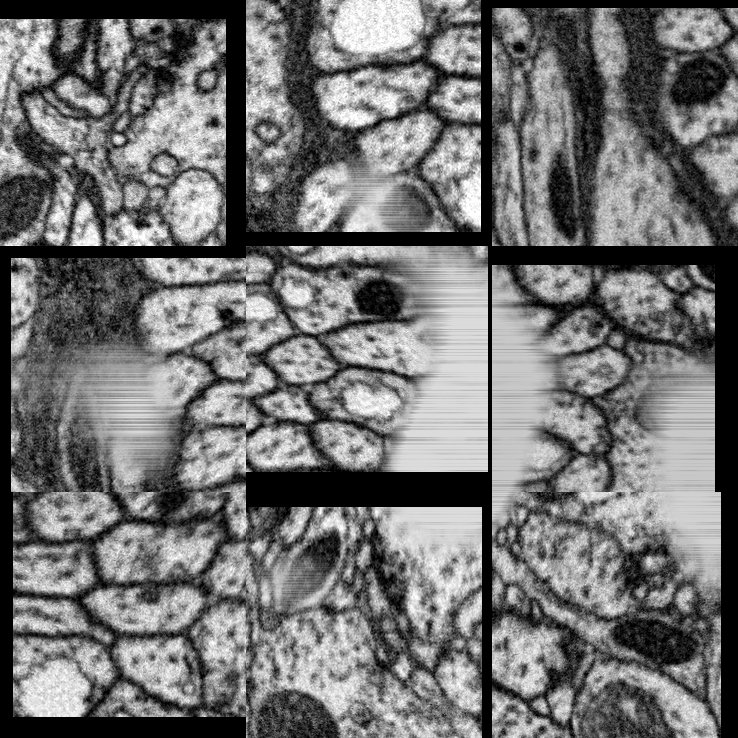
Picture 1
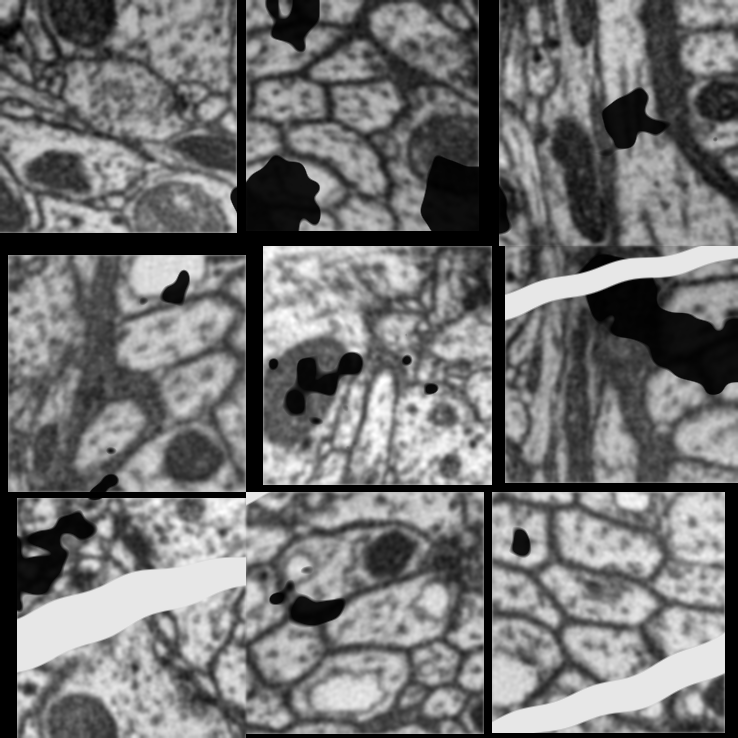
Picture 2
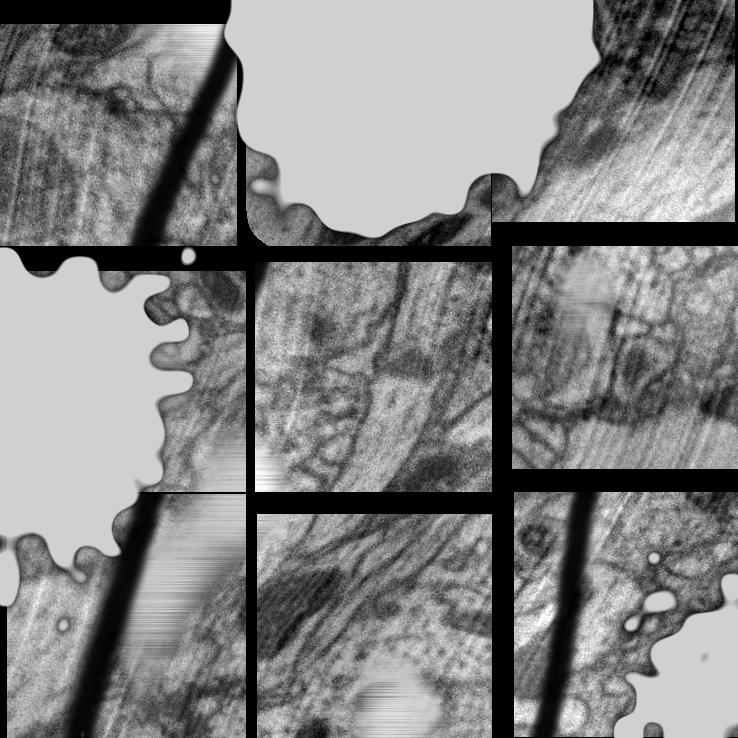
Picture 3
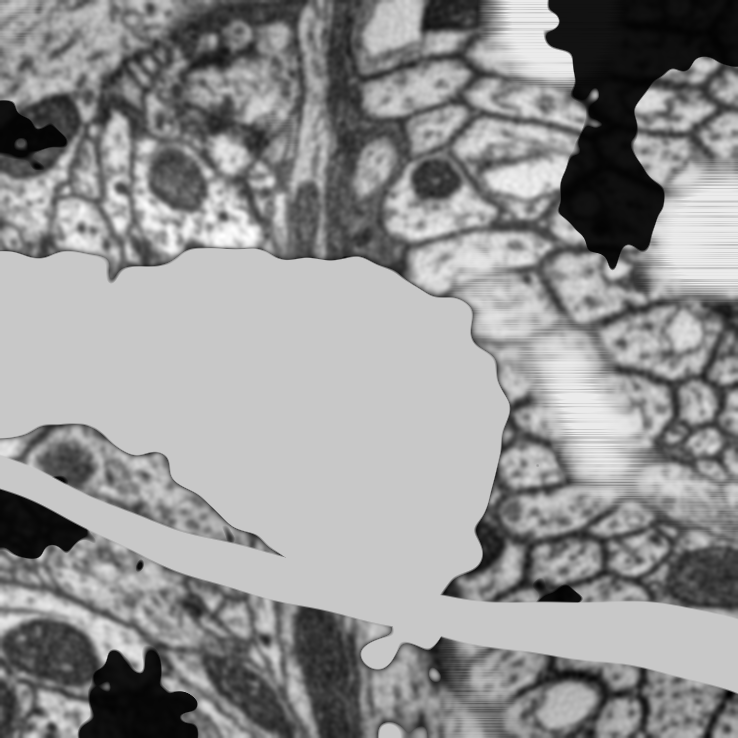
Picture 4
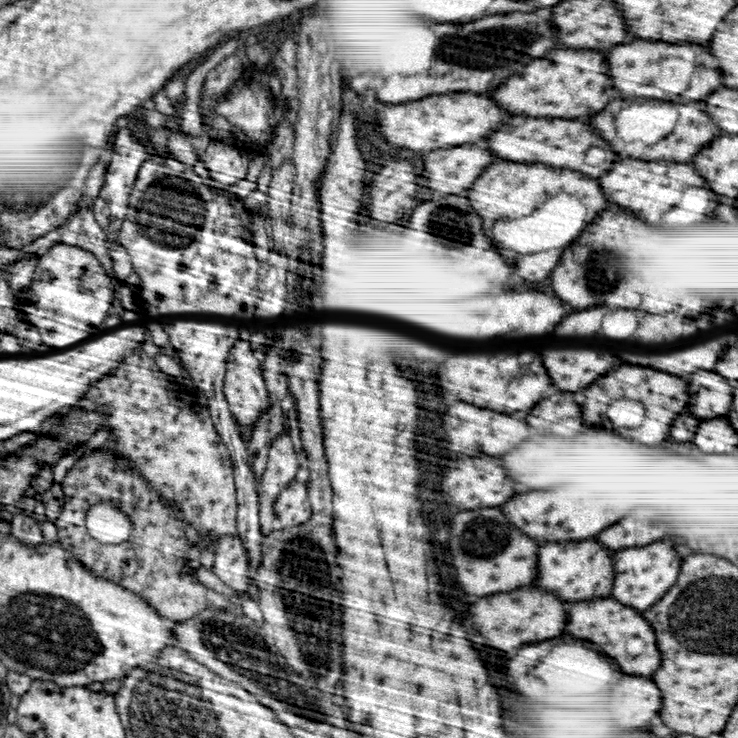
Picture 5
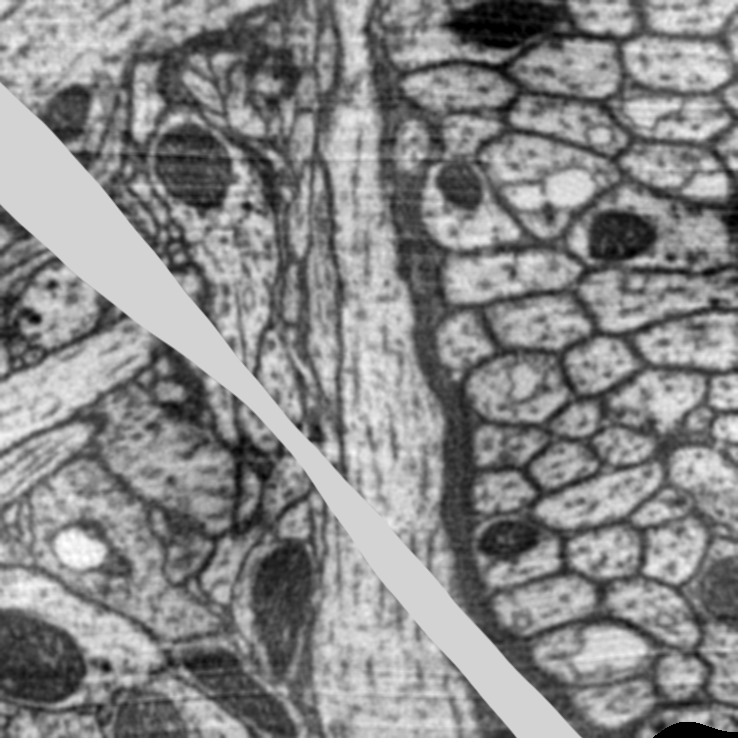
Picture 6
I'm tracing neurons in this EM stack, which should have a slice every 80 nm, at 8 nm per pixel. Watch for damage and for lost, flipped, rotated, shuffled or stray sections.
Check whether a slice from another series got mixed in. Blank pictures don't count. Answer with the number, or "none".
3

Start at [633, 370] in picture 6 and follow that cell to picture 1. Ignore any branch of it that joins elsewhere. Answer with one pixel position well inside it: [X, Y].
[304, 360]

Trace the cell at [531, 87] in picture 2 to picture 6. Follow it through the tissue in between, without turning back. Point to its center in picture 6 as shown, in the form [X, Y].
[295, 523]

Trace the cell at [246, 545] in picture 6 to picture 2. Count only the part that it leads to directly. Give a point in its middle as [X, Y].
[207, 112]

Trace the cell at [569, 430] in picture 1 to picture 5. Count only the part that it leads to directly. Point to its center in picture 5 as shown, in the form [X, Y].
[630, 641]

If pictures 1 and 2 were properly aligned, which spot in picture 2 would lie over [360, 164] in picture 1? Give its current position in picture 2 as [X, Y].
[135, 414]

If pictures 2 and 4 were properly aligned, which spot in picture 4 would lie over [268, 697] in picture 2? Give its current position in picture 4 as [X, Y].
[537, 408]

